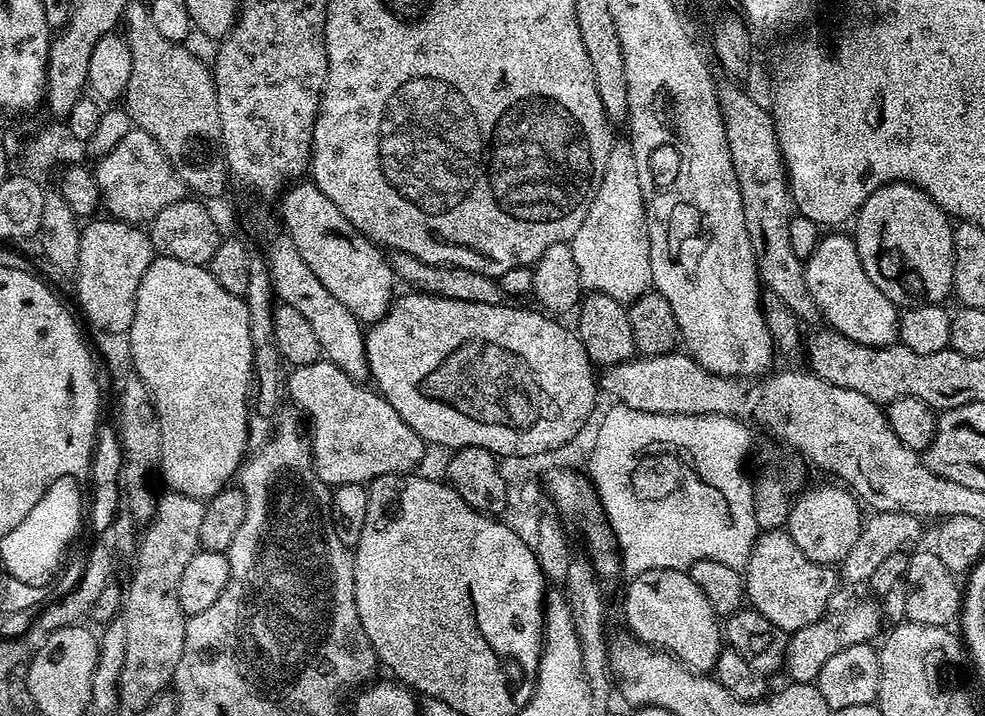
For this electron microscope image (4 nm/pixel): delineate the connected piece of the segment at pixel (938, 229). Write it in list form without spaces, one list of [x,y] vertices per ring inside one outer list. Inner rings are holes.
[[[893,182],[874,190],[854,217],[854,239],[870,282],[901,309],[947,301],[952,286],[953,221],[918,186]]]

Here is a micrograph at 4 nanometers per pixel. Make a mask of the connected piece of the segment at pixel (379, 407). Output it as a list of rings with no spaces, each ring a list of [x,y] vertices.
[[[321,358],[306,366],[293,367],[286,376],[286,396],[291,403],[293,400],[301,408],[299,411],[310,425],[312,466],[318,478],[322,478],[322,482],[326,485],[367,486],[379,476],[415,473],[419,469],[416,467],[424,460],[425,440],[413,428],[406,426],[406,422],[402,422],[398,410],[394,410],[394,406],[390,406],[390,402],[386,402],[386,398],[367,383],[350,378],[350,374],[338,370],[338,366],[334,366],[328,360]]]

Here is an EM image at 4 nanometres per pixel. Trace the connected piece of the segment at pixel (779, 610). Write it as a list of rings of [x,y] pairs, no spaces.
[[[764,530],[756,537],[743,578],[747,603],[771,624],[791,634],[813,624],[829,611],[828,603],[836,592],[838,572],[835,567],[808,560],[806,554],[794,546],[787,531]]]

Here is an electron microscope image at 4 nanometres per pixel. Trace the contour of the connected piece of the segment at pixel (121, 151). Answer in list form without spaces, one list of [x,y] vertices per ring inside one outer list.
[[[133,127],[126,133],[122,142],[114,146],[105,156],[99,157],[97,168],[94,168],[94,179],[100,188],[103,207],[108,207],[107,215],[127,224],[147,225],[168,204],[185,199],[184,184],[173,172],[166,154],[142,129]]]

